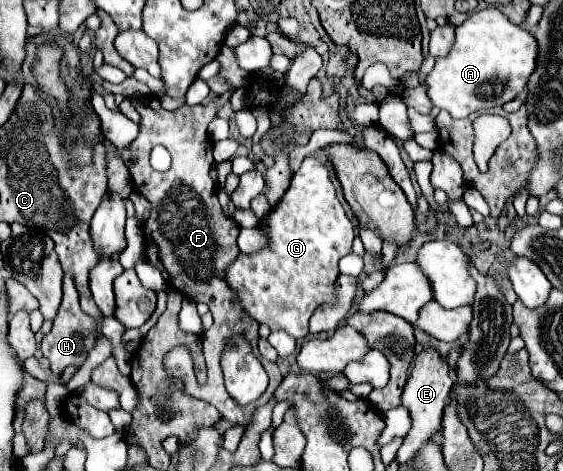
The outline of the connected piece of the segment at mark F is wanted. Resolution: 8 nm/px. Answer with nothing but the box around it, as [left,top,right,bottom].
[106,93,282,429]

